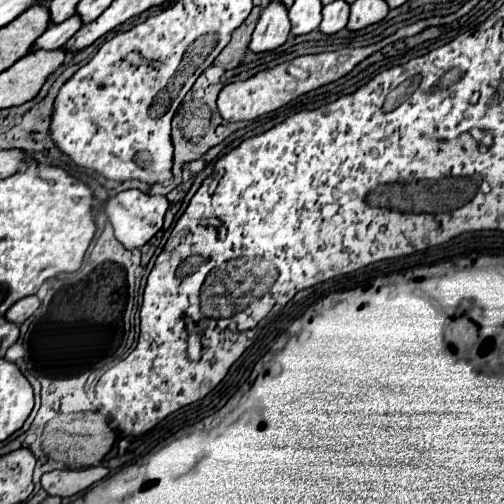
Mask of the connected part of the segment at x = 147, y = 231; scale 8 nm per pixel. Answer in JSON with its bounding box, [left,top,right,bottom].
[93,189,169,249]

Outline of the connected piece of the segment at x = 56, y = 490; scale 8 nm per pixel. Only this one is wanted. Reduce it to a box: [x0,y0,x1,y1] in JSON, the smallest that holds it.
[41,465,109,497]

